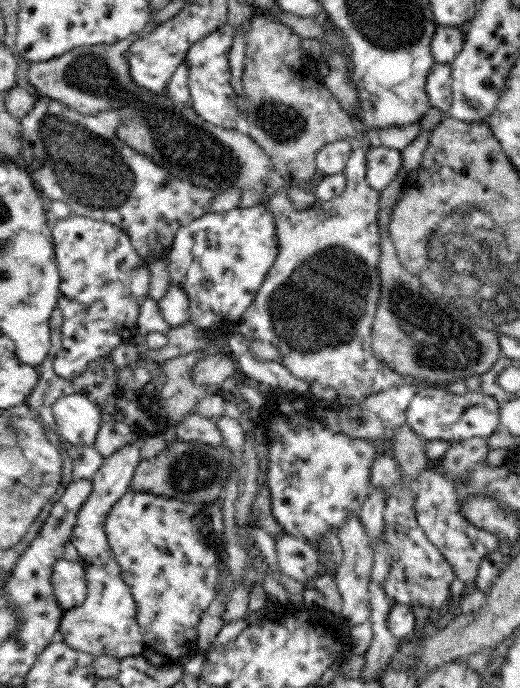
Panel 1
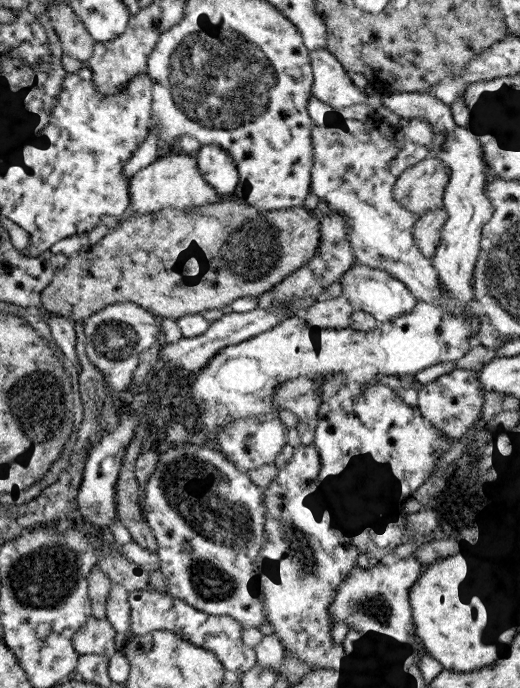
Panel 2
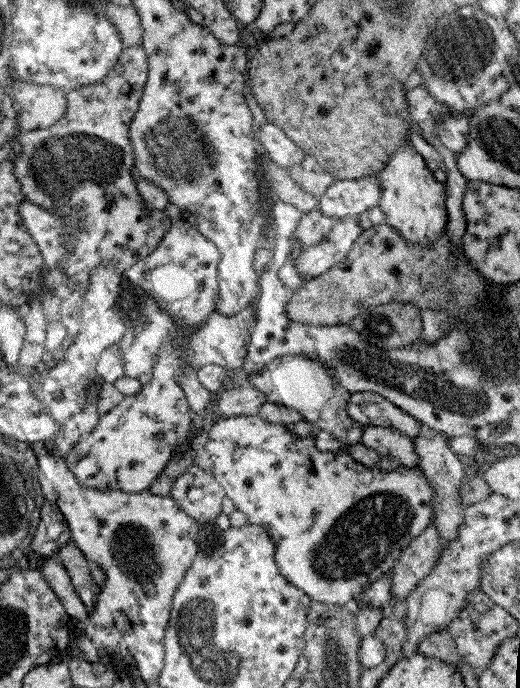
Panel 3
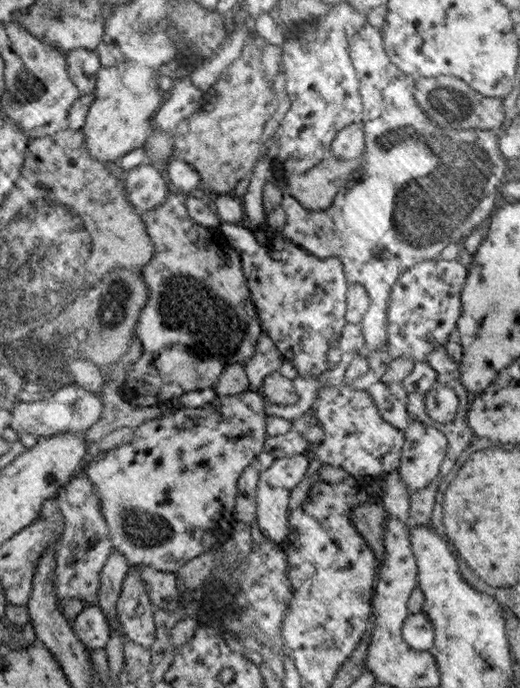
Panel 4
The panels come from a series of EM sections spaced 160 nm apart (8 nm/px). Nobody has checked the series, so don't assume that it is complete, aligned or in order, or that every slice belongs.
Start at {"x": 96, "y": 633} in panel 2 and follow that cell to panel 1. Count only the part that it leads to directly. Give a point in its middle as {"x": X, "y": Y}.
{"x": 105, "y": 624}

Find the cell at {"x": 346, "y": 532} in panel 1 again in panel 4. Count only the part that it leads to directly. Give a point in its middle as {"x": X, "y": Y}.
{"x": 137, "y": 615}

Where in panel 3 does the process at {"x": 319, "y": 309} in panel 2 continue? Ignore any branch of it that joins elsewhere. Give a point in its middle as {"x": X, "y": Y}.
{"x": 246, "y": 401}

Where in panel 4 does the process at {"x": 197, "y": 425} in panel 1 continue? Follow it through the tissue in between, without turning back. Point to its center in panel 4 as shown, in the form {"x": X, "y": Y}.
{"x": 274, "y": 485}

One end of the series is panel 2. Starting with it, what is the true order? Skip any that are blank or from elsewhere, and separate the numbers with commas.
2, 3, 4, 1

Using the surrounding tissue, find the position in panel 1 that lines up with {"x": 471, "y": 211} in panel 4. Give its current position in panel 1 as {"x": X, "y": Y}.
{"x": 49, "y": 172}

